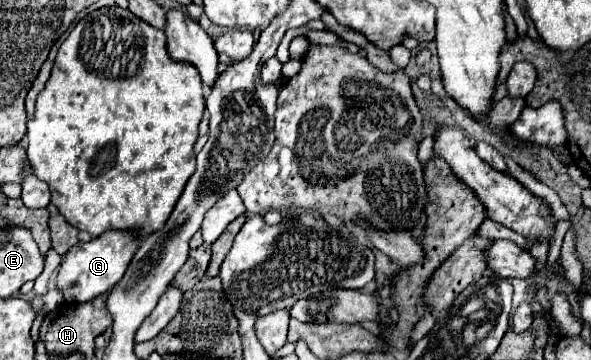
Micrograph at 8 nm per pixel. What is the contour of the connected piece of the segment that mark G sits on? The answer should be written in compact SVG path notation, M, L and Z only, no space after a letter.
M110 230L110 232L102 234L100 238L72 246L62 256L58 276L56 276L56 284L58 284L58 290L62 292L64 302L88 302L88 300L108 292L124 276L134 252L136 252L136 246L140 246L140 242L142 240L136 238L136 234Z

